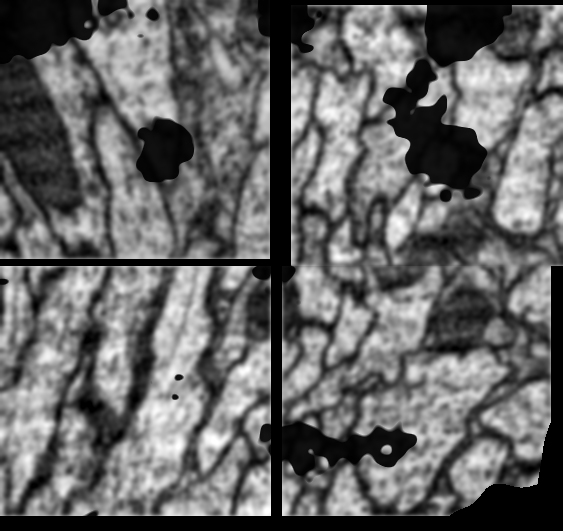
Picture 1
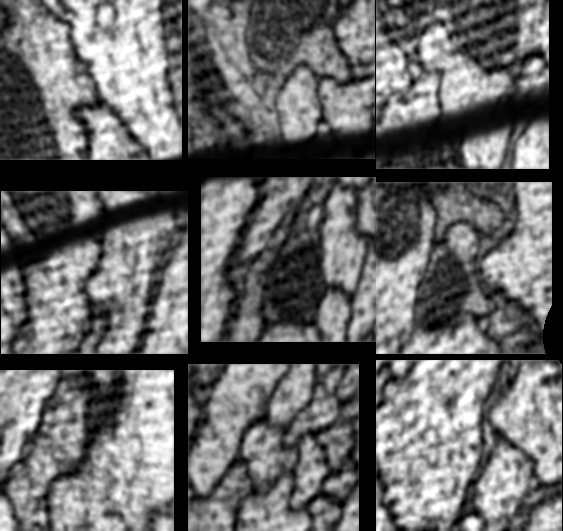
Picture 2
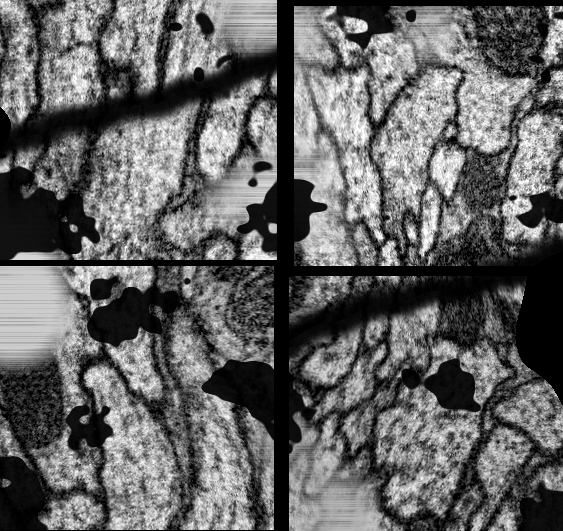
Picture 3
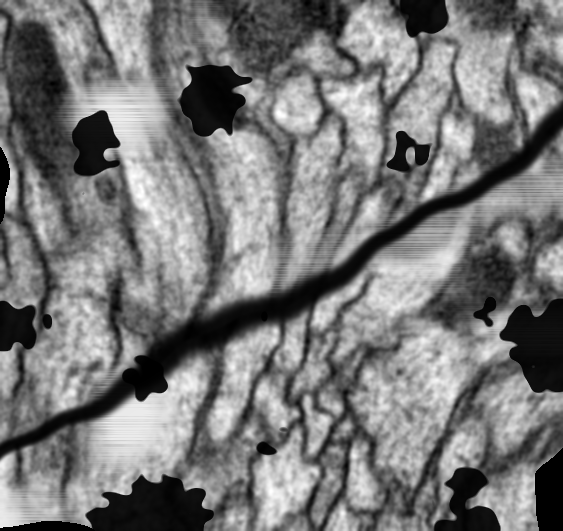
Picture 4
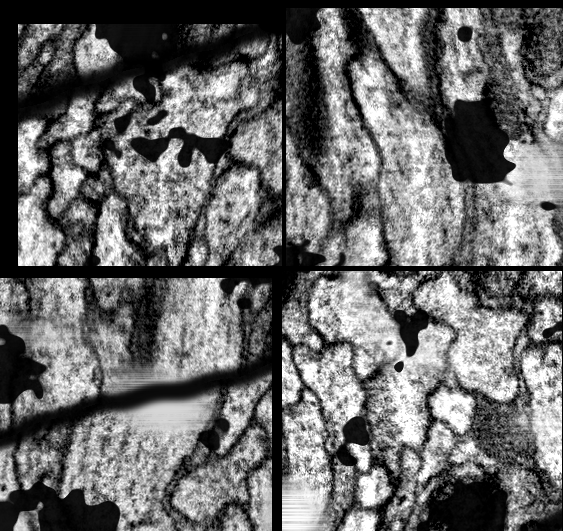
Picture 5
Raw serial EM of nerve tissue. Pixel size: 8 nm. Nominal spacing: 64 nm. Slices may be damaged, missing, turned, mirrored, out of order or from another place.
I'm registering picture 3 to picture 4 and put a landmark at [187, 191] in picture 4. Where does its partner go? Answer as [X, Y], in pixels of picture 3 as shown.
[154, 429]

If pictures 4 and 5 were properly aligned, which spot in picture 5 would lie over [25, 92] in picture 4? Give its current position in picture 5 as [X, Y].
[291, 102]

